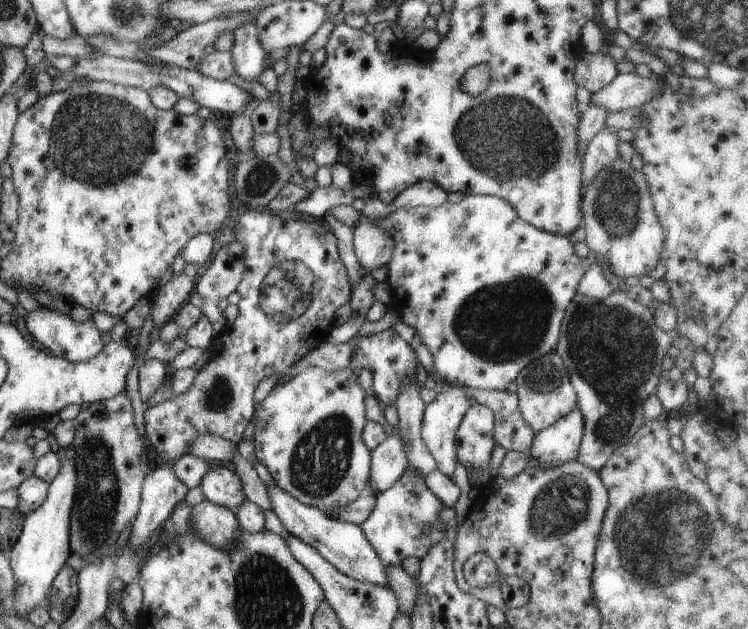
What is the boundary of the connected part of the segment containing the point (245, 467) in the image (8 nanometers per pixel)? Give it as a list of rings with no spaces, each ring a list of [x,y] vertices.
[[[238,450],[233,460],[230,461],[230,465],[241,478],[247,500],[259,506],[263,511],[273,510],[267,487],[256,473],[254,466],[243,458]]]

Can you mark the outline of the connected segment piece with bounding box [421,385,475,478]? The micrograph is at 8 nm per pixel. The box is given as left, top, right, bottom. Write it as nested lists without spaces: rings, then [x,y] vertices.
[[[452,385],[450,389],[438,393],[437,397],[429,404],[425,405],[423,421],[421,424],[421,435],[425,440],[425,445],[436,459],[437,469],[450,478],[456,470],[457,450],[456,450],[456,430],[460,426],[465,412],[474,404],[471,395],[464,390],[464,386]]]

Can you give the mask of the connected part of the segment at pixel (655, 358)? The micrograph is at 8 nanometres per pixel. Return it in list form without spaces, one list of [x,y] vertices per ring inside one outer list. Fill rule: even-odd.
[[[626,292],[612,293],[601,299],[576,293],[562,319],[556,351],[567,366],[572,384],[577,390],[577,407],[584,415],[583,435],[576,460],[599,471],[610,455],[636,434],[644,424],[644,401],[659,384],[664,357],[674,351],[676,338],[663,331],[653,320],[649,307],[632,300]]]

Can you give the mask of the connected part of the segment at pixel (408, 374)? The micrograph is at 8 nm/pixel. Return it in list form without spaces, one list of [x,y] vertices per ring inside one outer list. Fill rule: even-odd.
[[[386,329],[379,333],[359,336],[355,340],[352,360],[350,360],[348,367],[354,371],[357,377],[364,368],[368,368],[372,372],[372,393],[378,401],[384,402],[387,407],[388,405],[395,404],[401,391],[401,385],[405,381],[410,385],[414,385],[418,390],[422,388],[422,384],[416,381],[416,368],[418,368],[418,364],[419,358],[416,357],[416,353],[410,347],[410,344],[402,339],[394,329]]]

